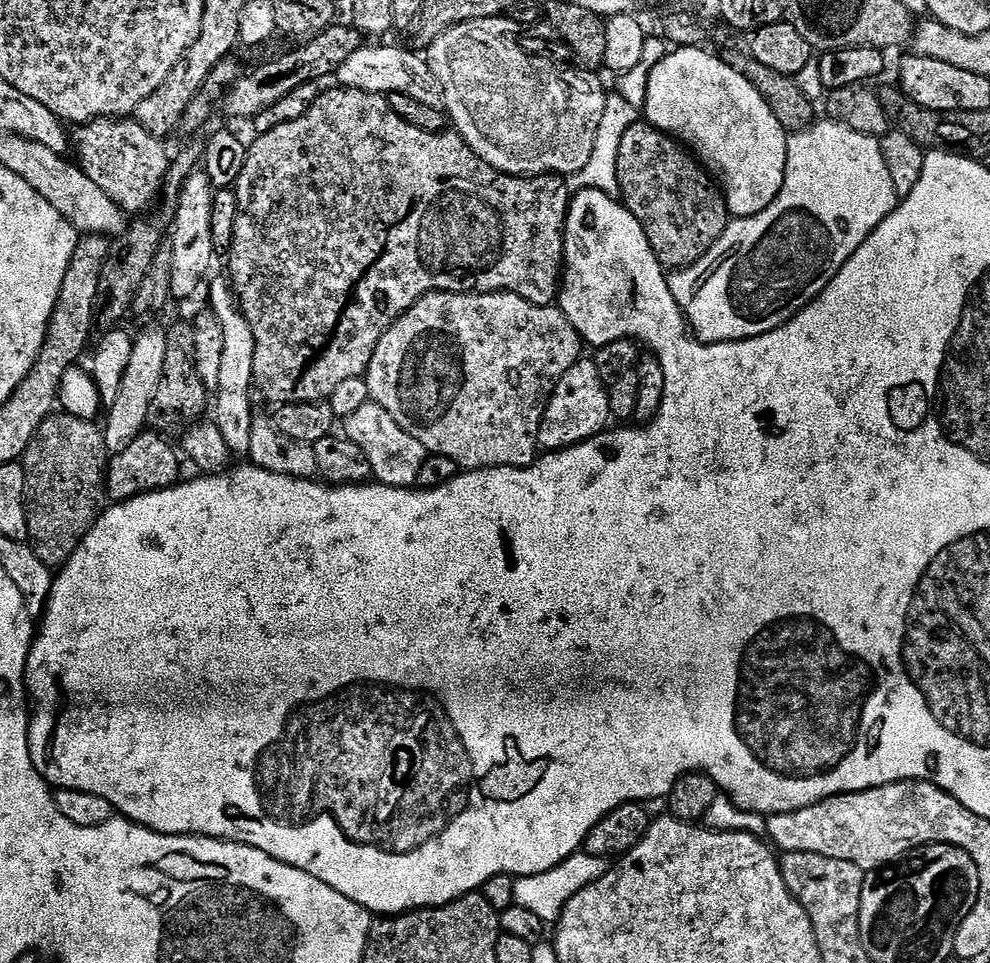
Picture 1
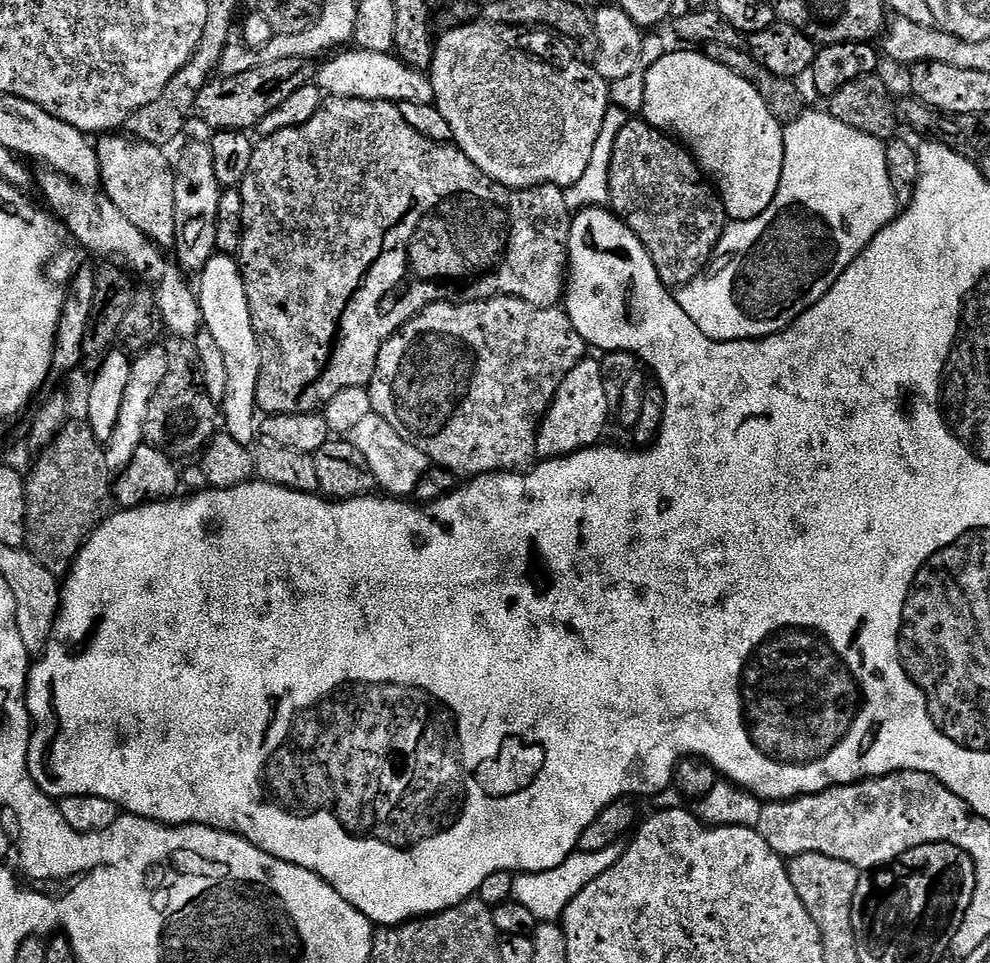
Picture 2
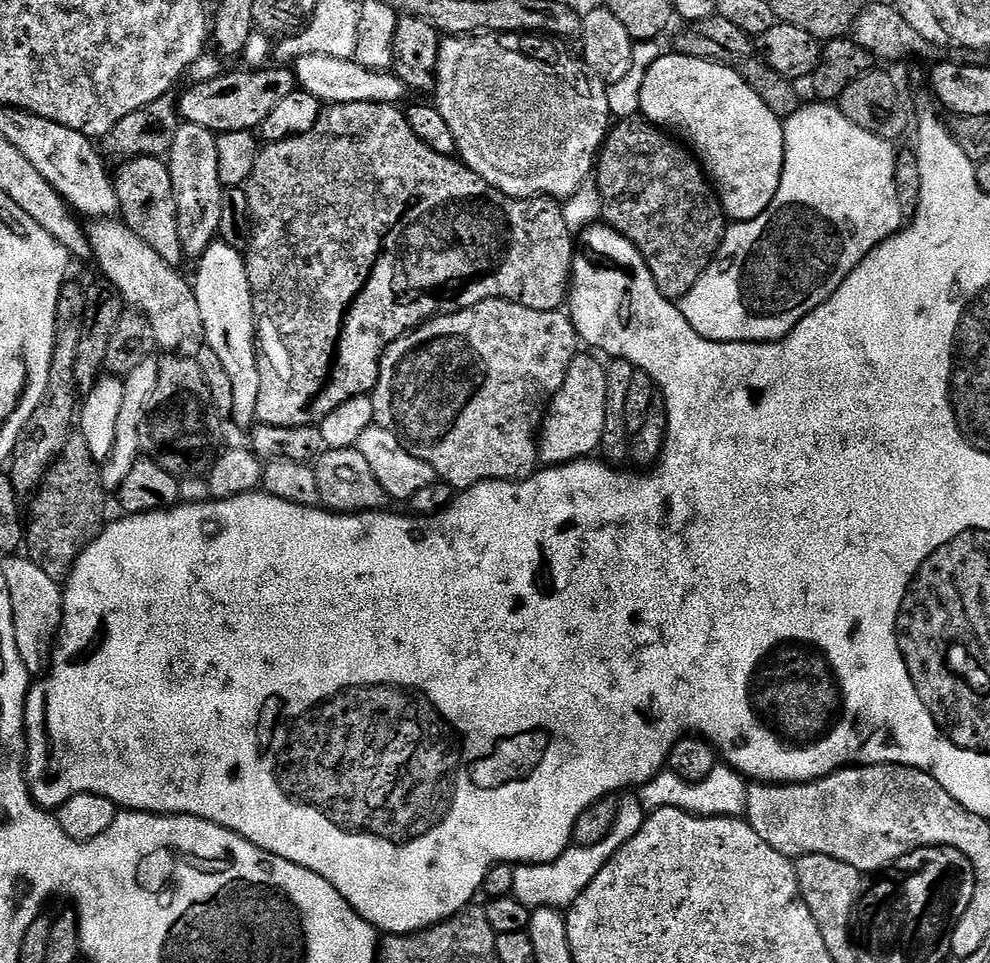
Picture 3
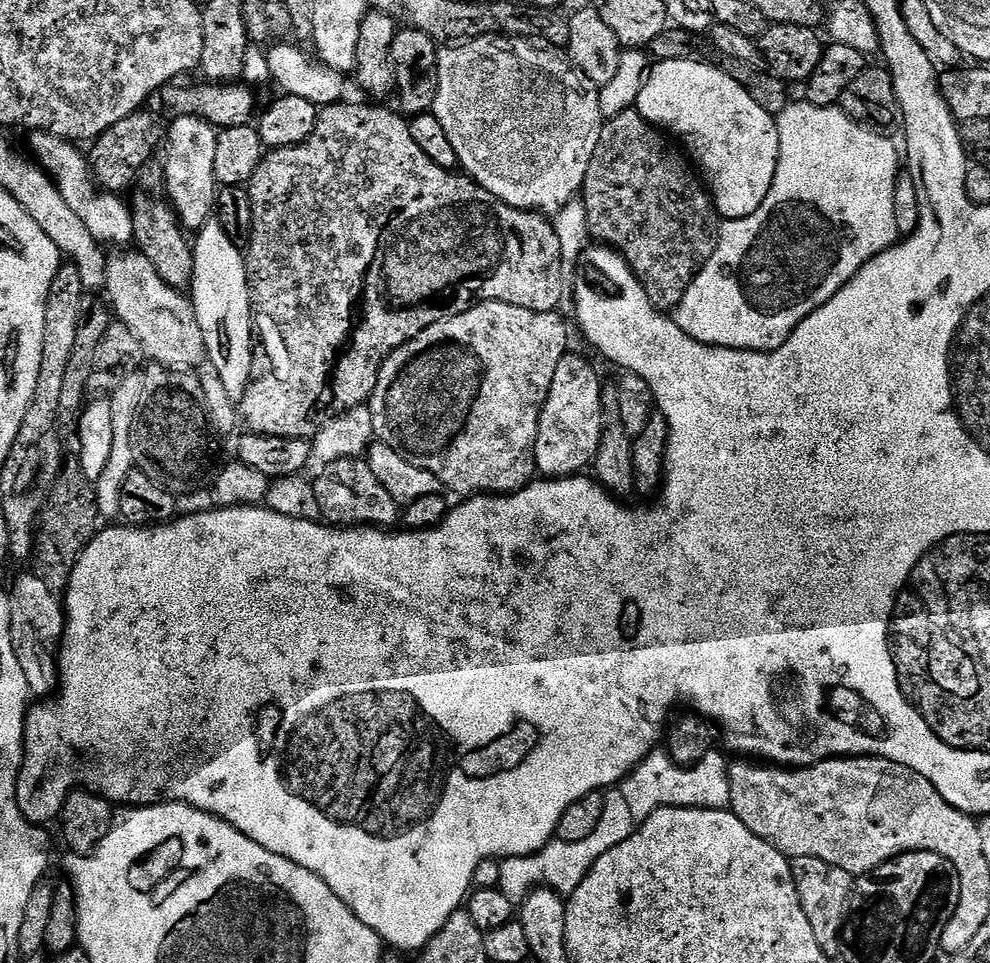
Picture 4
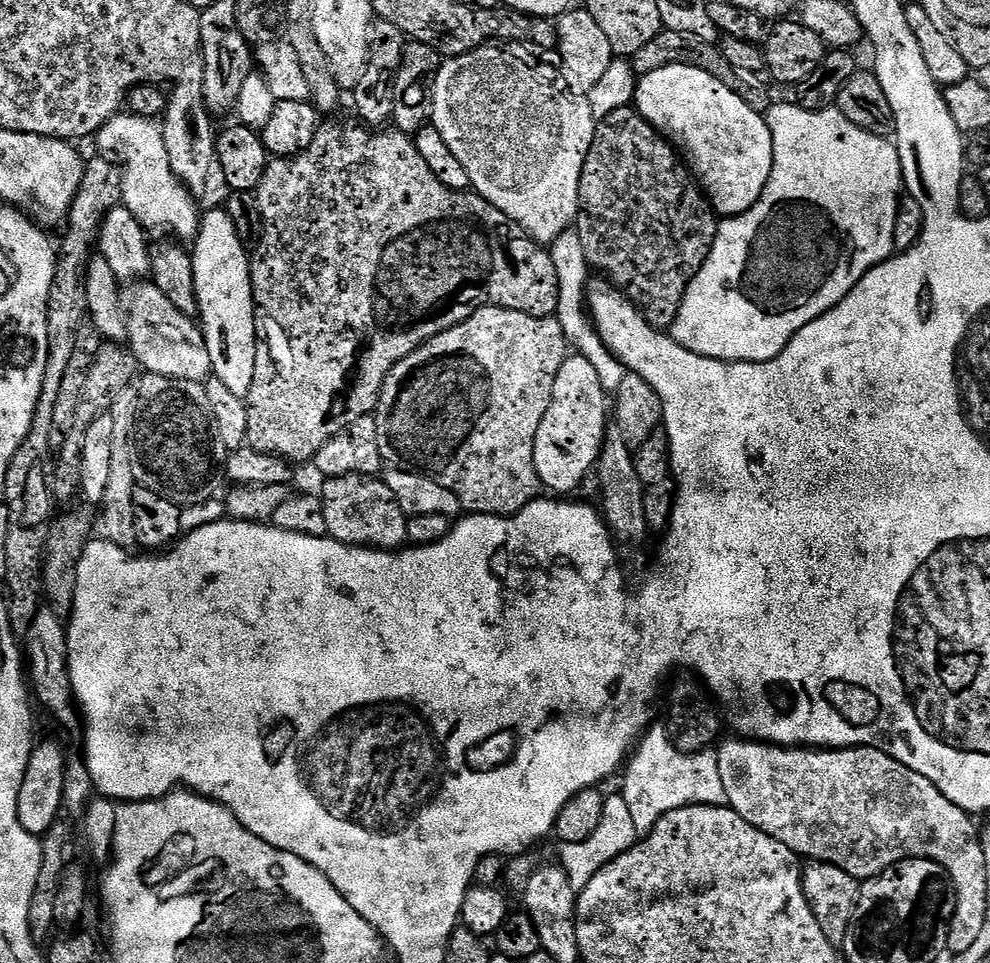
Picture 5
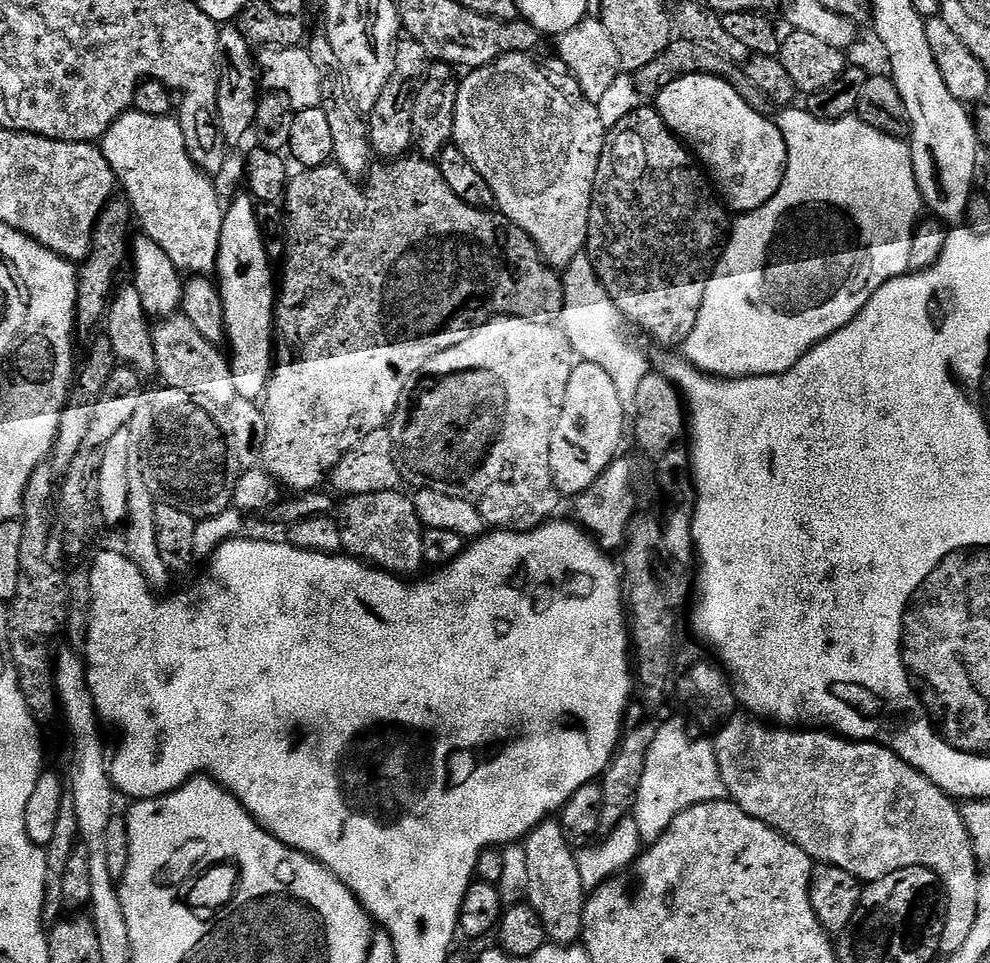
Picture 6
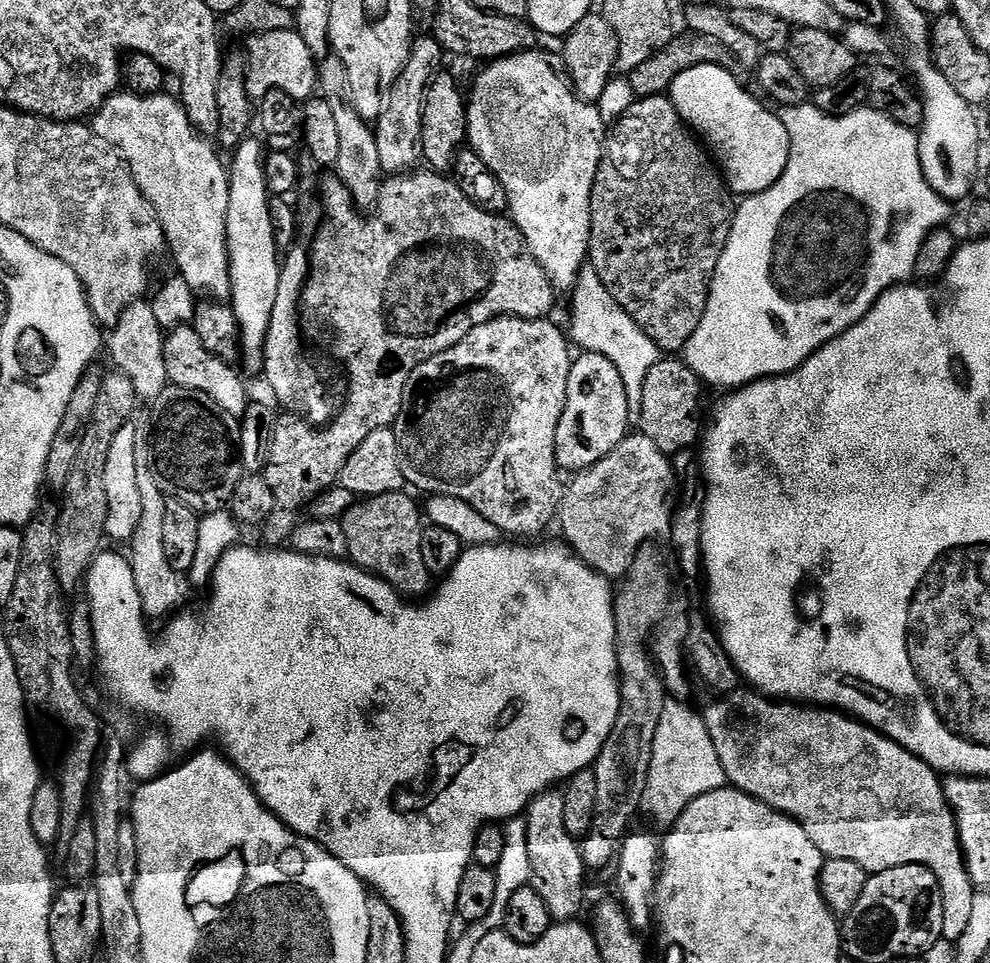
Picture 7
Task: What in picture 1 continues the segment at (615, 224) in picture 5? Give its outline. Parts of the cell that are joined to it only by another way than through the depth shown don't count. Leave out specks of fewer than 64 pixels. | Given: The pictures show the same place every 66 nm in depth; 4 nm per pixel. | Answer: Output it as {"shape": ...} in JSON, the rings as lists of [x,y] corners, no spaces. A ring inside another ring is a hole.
{"shape":[[[639,122],[630,126],[624,135],[622,135],[621,145],[618,147],[617,154],[617,184],[620,187],[619,199],[624,207],[630,210],[630,214],[634,214],[634,218],[638,218],[638,222],[642,226],[642,230],[646,234],[650,246],[654,250],[654,254],[658,258],[658,262],[666,270],[679,270],[681,268],[688,268],[692,264],[697,264],[711,250],[714,242],[718,242],[718,238],[722,238],[722,234],[728,229],[730,223],[728,207],[719,187],[714,183],[713,177],[673,137],[669,136],[667,132],[659,132],[653,124]]]}

